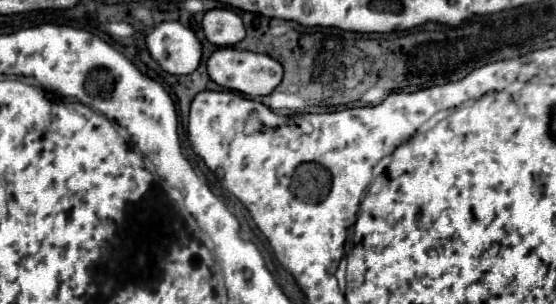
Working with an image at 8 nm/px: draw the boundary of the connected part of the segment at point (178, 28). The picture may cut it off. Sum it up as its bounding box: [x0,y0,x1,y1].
[146,21,202,75]

